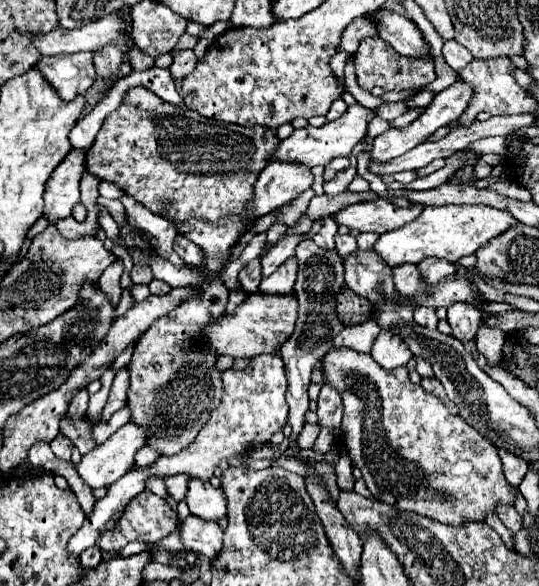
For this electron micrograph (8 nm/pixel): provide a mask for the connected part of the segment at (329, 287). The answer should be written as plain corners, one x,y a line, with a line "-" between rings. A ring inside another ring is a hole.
303,240
295,248
295,256
299,258
299,272
297,272
297,282
295,282
295,294
299,300
299,318
297,318
297,330
291,334
285,346
281,346
281,358
285,366
285,376
289,382
287,404
289,404
289,424
293,428
289,436
291,448
297,448
295,438
303,430
305,412
309,410
307,388
311,382
311,370
329,352
333,344
333,336
337,336
343,330
341,322
337,322
337,316
333,314
333,298
337,290
345,286
341,256
337,254
337,250
321,250
313,240

